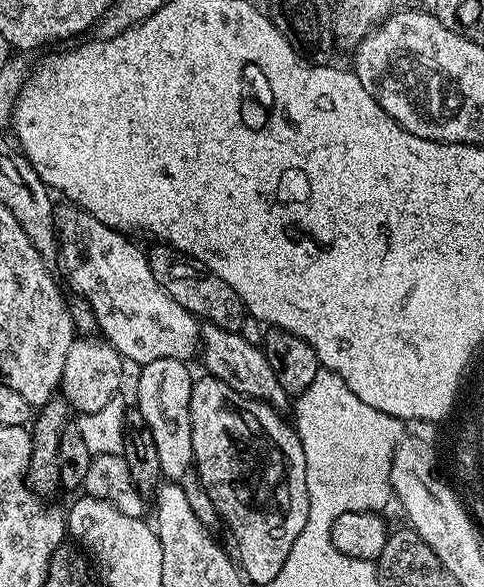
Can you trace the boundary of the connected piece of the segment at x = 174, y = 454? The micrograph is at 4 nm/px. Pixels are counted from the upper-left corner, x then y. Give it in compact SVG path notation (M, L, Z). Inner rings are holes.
M160 359L144 364L137 375L136 410L143 413L143 421L151 425L151 437L155 437L155 449L159 449L159 465L162 476L169 481L180 481L193 467L191 449L191 389L195 375L189 372L190 364L180 359Z

